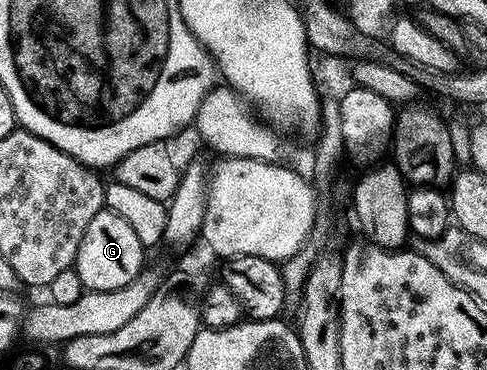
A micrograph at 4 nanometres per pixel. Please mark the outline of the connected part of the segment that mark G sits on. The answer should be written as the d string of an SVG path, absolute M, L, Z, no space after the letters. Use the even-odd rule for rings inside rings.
M105 207L93 215L89 227L85 227L85 239L81 239L73 268L80 276L84 290L113 291L117 287L128 285L145 268L143 253L145 247L141 239L137 239L133 227L129 227L121 215Z

